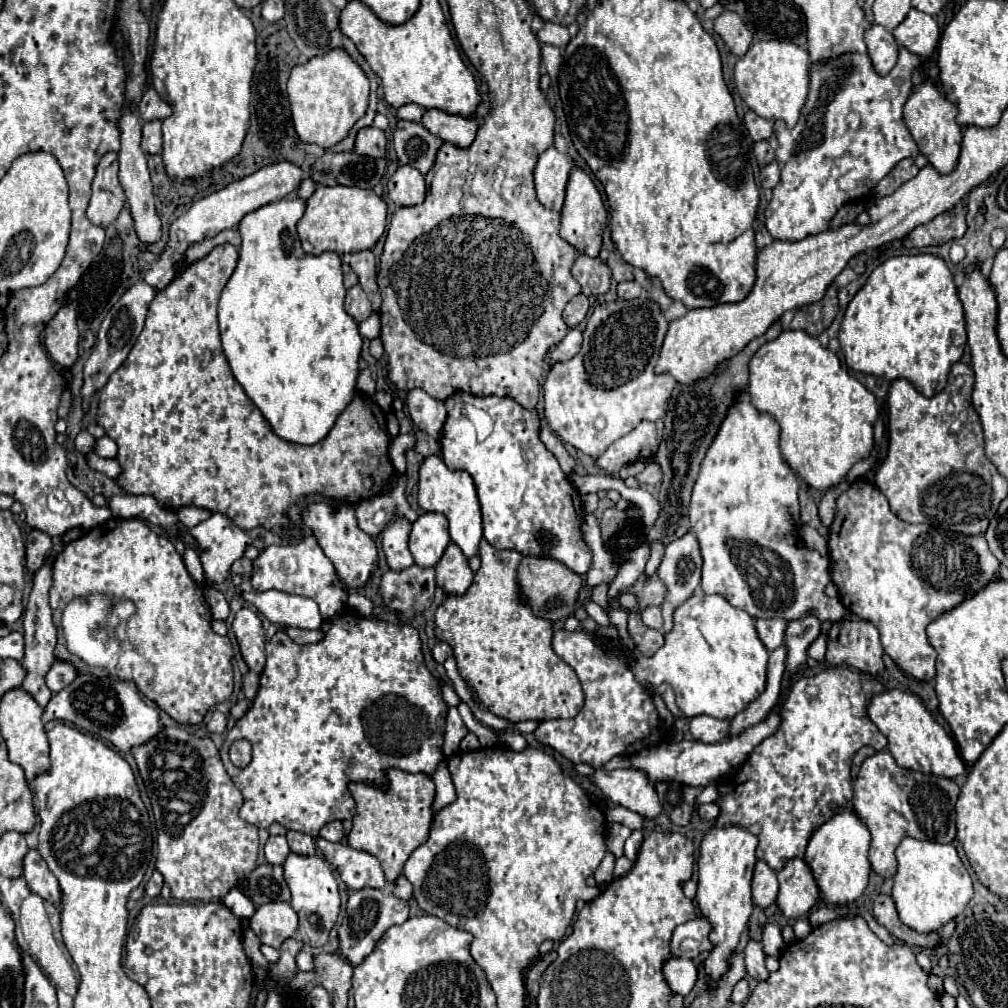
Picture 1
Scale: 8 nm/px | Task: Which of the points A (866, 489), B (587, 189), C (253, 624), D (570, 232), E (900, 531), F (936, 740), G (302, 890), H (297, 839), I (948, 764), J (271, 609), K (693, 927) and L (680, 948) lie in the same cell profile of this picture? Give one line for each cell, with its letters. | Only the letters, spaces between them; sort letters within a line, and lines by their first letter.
A E
B D
C
F I
G
H
J
K L

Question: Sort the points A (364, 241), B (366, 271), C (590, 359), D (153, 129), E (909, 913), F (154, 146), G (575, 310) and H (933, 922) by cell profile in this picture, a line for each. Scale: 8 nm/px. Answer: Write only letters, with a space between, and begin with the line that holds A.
A
B
C
D F
E H
G

